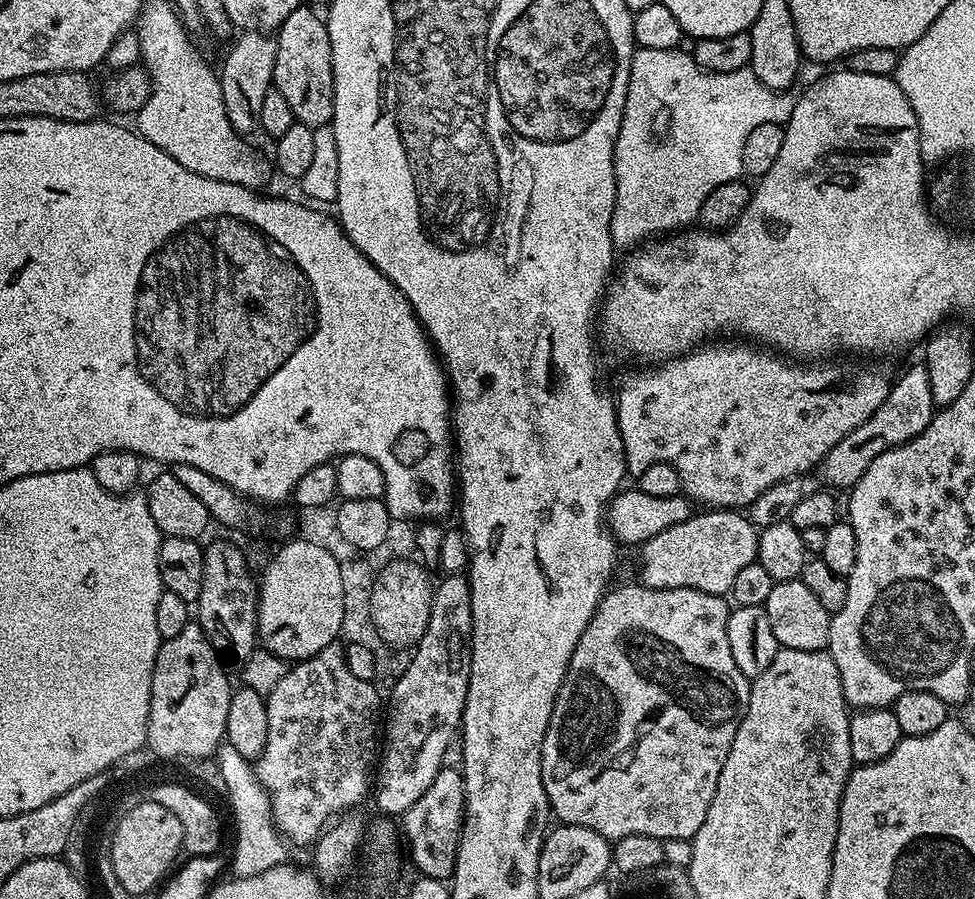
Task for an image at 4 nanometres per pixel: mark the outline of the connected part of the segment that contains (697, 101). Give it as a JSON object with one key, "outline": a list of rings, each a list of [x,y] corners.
{"outline":[[[637,47],[630,62],[626,102],[612,155],[616,179],[614,214],[610,218],[613,245],[617,249],[632,250],[661,234],[672,234],[695,225],[706,197],[718,186],[744,176],[742,145],[754,126],[766,122],[787,124],[795,105],[796,96],[791,91],[775,92],[762,86],[751,67],[730,74],[705,72],[693,56],[682,54],[679,48],[646,50]]]}

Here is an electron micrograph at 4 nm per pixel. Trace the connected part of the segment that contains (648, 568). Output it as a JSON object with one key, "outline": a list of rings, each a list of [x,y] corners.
{"outline":[[[700,510],[686,522],[678,522],[678,526],[670,526],[670,530],[662,530],[662,534],[654,534],[644,544],[639,545],[640,576],[639,583],[648,588],[693,588],[709,592],[715,596],[731,593],[736,577],[745,566],[757,563],[756,551],[760,537],[758,529],[747,515],[740,510]]]}

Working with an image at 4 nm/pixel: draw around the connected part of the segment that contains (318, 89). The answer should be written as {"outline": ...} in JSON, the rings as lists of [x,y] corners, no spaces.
{"outline":[[[301,6],[282,22],[275,33],[276,57],[274,58],[274,78],[272,83],[286,97],[290,110],[294,110],[296,123],[308,128],[321,128],[323,124],[331,124],[334,114],[334,70],[332,69],[332,47],[327,23],[316,12],[311,12],[307,6]]]}

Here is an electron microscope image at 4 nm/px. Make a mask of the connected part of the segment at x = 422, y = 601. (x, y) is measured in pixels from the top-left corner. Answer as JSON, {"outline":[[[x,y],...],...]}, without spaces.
{"outline":[[[412,558],[392,560],[376,572],[374,590],[370,594],[370,614],[385,645],[411,649],[422,638],[422,634],[426,634],[434,587],[434,580],[428,576],[431,576],[429,569]]]}

